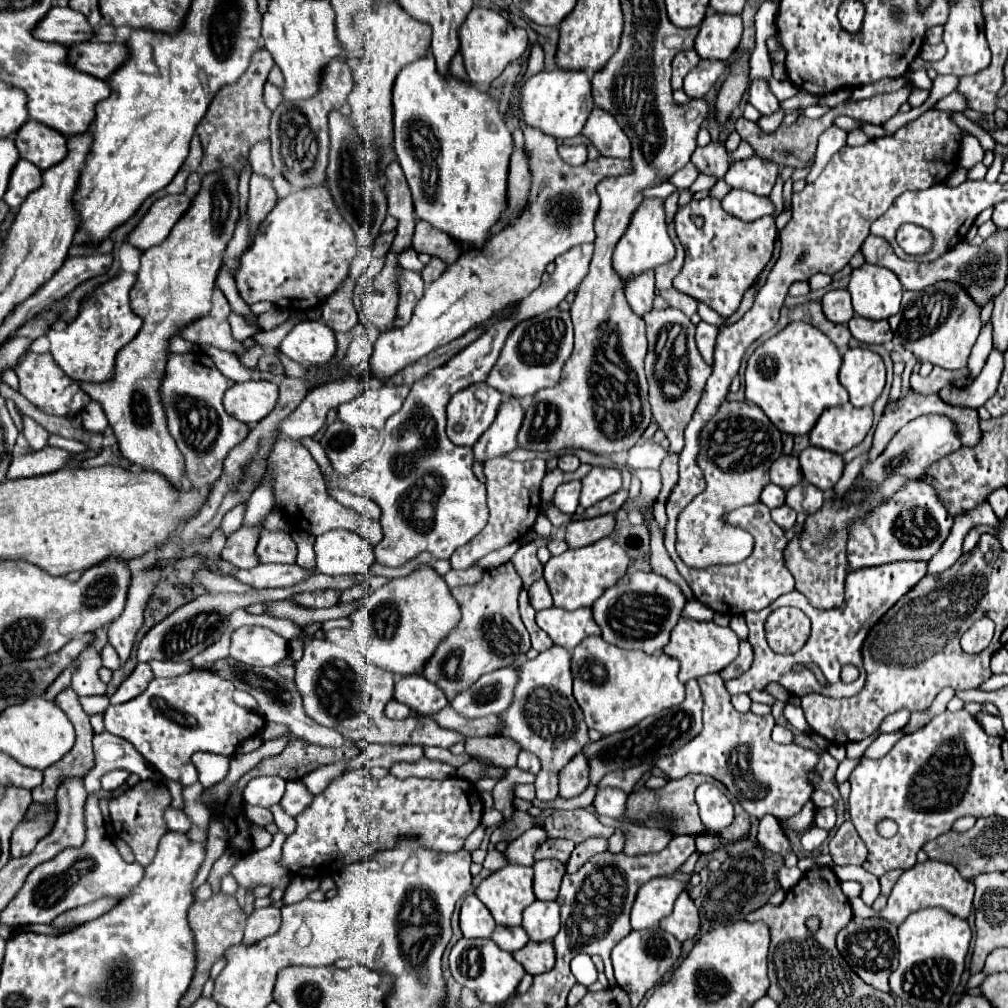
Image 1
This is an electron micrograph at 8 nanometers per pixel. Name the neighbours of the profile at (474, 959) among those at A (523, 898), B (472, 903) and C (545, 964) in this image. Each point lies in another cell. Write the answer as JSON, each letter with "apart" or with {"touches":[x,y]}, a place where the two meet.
{"A":"apart","B":{"touches":[476,937]},"C":{"touches":[518,963]}}

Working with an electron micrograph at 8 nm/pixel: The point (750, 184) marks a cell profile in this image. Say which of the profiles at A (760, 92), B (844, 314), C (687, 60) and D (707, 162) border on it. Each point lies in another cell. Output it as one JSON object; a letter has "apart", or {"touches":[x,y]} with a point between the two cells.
{"A":"apart","B":"apart","C":"apart","D":{"touches":[727,169]}}

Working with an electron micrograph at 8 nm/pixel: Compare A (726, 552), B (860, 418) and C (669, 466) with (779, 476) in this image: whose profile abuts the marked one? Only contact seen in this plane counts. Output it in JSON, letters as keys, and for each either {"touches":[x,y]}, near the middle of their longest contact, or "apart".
{"A":{"touches":[770,466]},"B":"apart","C":"apart"}

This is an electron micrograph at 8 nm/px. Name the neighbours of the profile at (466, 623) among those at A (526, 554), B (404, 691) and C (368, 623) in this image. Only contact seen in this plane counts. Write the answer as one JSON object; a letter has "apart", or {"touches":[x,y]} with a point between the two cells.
{"A":{"touches":[517,572]},"B":{"touches":[436,685]},"C":{"touches":[449,633]}}

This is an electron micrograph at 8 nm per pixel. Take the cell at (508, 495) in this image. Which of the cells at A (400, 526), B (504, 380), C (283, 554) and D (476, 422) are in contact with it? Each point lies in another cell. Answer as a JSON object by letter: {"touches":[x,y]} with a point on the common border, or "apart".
{"A":{"touches":[482,528]},"B":"apart","C":"apart","D":"apart"}

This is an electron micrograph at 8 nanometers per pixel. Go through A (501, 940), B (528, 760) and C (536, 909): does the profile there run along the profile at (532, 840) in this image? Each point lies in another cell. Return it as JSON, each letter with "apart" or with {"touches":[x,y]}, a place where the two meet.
{"A":"apart","B":"apart","C":"apart"}

